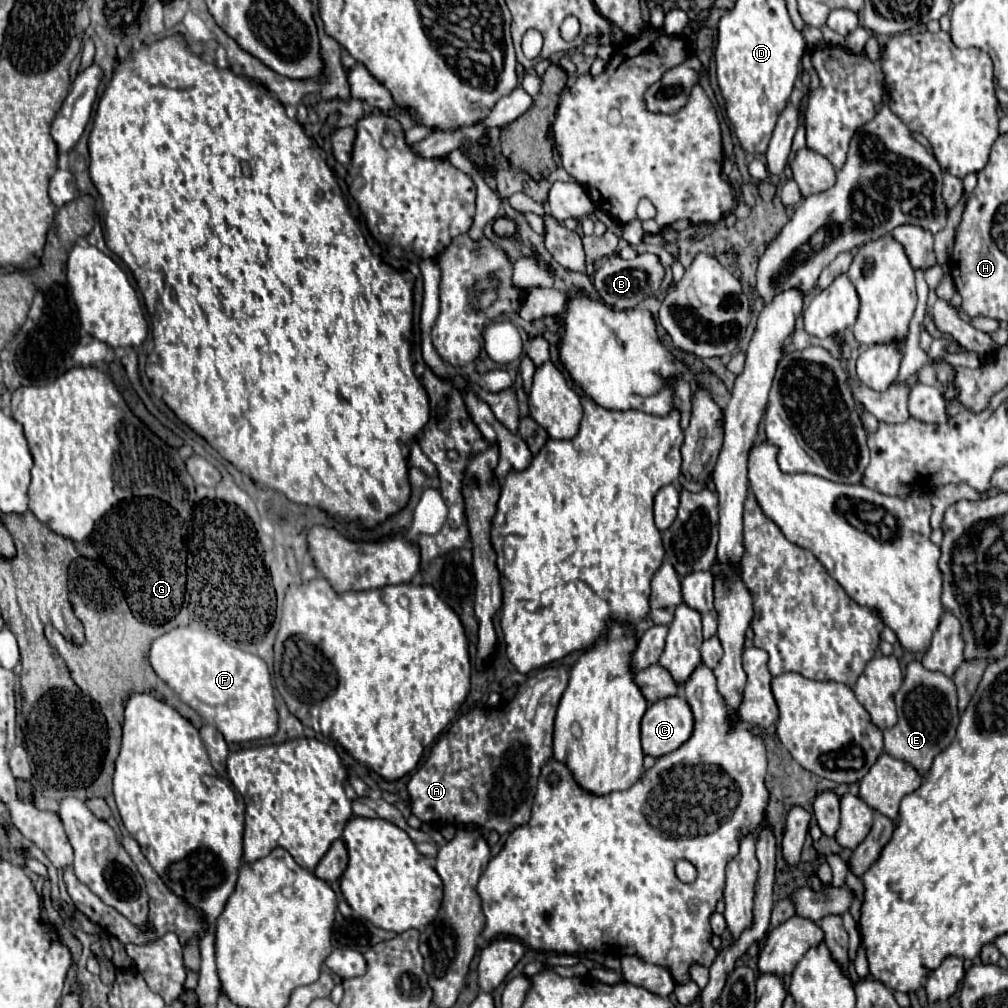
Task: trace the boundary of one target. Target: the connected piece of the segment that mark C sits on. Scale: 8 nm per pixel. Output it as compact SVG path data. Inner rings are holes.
M682 695L666 697L648 707L642 717L642 747L646 755L662 757L690 739L694 715Z

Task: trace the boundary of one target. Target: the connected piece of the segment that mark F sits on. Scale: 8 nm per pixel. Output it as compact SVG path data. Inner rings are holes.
M176 627L150 647L150 665L156 675L190 705L204 723L214 725L228 743L272 737L278 729L274 689L266 663L248 651L228 645L222 637L196 629Z

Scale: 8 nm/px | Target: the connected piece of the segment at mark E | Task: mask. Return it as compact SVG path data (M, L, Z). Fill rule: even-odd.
M912 661L906 667L904 683L894 699L898 707L898 723L884 731L884 751L896 759L912 763L922 775L926 775L934 757L944 751L956 735L960 719L956 707L956 685L944 673L928 671L920 661Z

